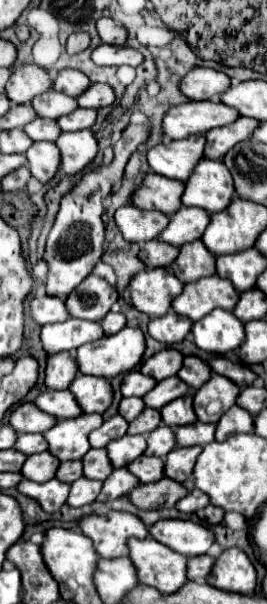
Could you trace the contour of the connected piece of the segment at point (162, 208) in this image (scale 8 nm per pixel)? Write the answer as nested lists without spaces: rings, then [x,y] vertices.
[[[148,173],[142,187],[134,193],[132,201],[138,209],[174,215],[182,207],[180,203],[182,193],[184,193],[182,181],[174,181],[158,173]]]

